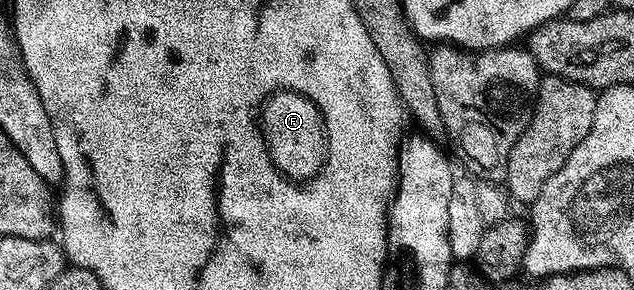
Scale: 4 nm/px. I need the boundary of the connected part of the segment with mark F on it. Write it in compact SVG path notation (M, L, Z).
M287 89L271 93L259 108L259 124L271 161L279 172L295 183L313 176L323 160L322 129L311 104Z

